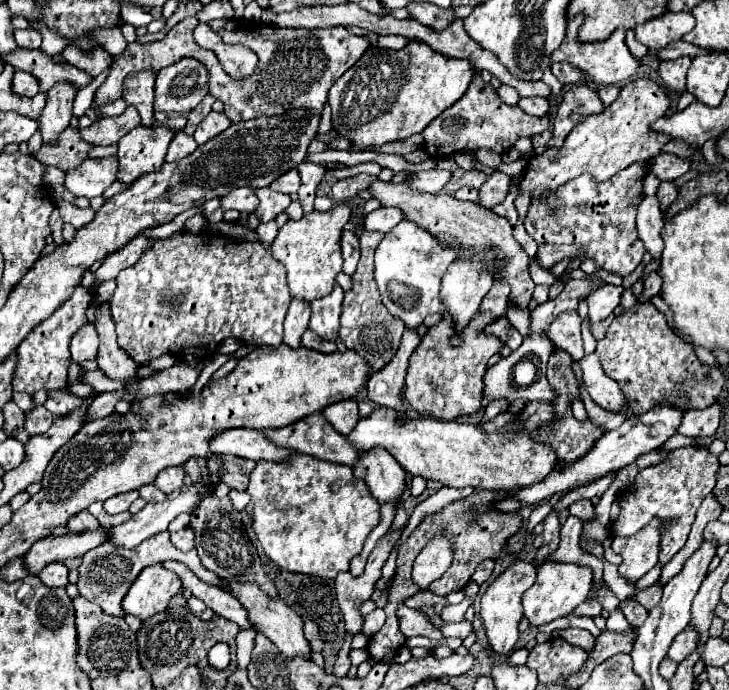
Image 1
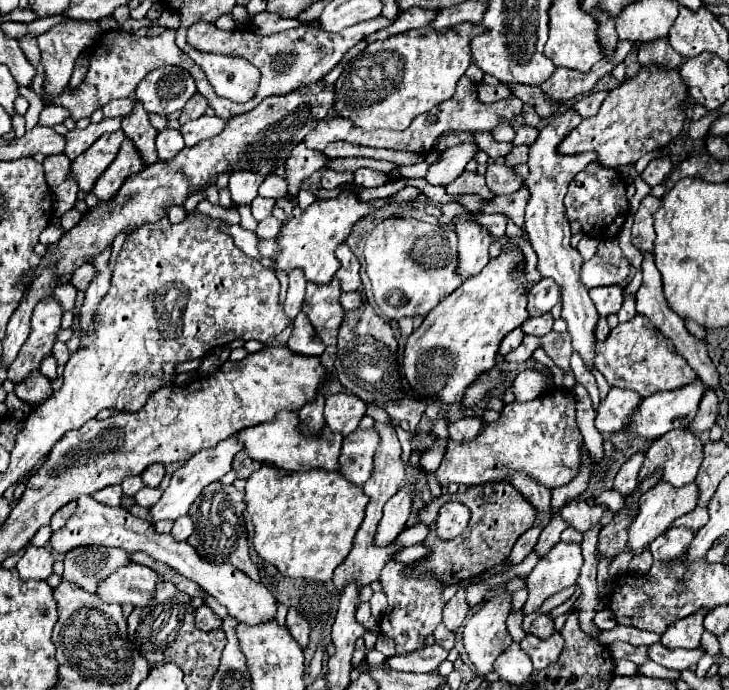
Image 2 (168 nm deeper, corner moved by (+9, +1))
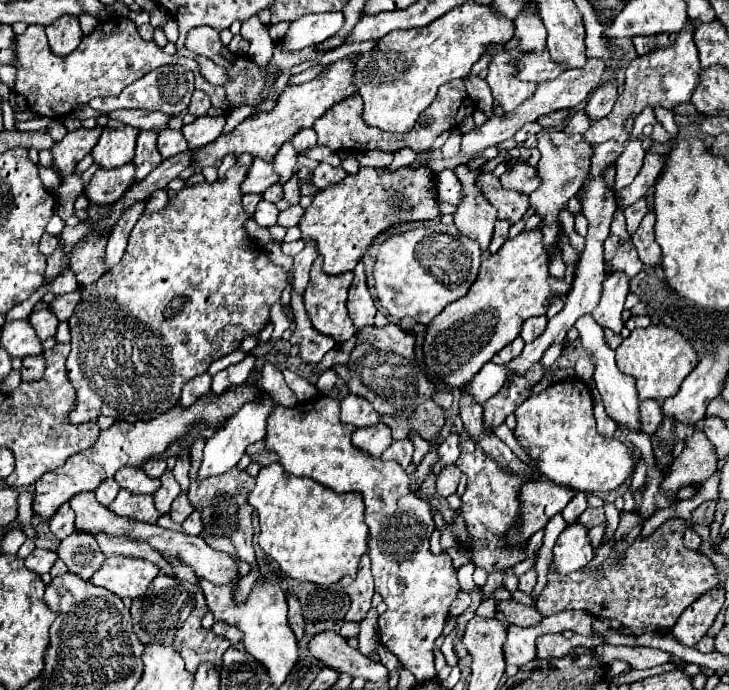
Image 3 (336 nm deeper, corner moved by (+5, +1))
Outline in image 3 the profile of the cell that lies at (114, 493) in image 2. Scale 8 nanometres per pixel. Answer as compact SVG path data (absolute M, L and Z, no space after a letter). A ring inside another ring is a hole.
M105 479L105 481L99 485L99 489L95 491L95 497L97 497L97 501L99 501L101 505L111 505L113 499L117 497L119 489L121 489L121 487L117 485L115 479Z

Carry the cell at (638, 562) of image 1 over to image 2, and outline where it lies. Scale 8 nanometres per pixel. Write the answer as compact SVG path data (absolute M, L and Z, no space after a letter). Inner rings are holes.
M667 481L657 483L655 487L651 487L649 491L645 491L639 497L639 515L637 515L637 519L629 527L629 543L627 545L633 549L633 553L641 553L643 547L649 545L653 539L657 539L659 533L665 533L667 527L677 517L693 511L695 505L697 505L697 499L699 499L699 487L697 487L695 481L693 483L687 483L683 487L673 487Z

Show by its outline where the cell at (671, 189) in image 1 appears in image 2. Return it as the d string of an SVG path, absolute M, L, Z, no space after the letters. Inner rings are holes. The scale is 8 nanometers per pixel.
M647 195L641 201L639 211L635 213L635 223L633 223L633 245L639 251L653 251L653 241L655 241L655 231L653 231L653 211L659 209L661 199L655 199Z

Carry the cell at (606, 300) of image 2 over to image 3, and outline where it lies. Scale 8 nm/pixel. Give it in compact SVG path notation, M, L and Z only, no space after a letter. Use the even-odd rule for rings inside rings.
M613 273L603 281L603 291L601 291L601 299L599 305L595 307L595 311L591 313L595 317L595 321L615 333L619 333L623 329L623 303L625 297L629 293L629 279L623 273Z

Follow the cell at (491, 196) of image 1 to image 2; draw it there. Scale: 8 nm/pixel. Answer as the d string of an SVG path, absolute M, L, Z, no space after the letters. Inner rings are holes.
M501 159L491 163L487 167L487 187L495 195L505 195L505 193L515 193L517 189L523 187L523 179L515 175L515 167L505 165Z

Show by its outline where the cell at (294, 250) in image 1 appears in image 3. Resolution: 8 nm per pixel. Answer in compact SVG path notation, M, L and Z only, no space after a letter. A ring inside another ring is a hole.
M361 167L359 173L347 175L339 185L319 191L307 207L299 229L303 241L317 243L317 251L323 257L323 271L327 275L339 275L353 271L371 241L393 223L425 221L437 215L435 175L427 167L401 167L393 173L389 169Z

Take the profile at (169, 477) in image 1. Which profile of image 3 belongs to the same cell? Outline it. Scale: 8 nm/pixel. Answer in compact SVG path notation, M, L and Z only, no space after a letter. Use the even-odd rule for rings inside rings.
M155 457L155 459L147 461L145 467L143 467L145 475L151 477L151 479L161 479L161 475L165 473L165 469L167 469L167 465L165 465L165 459L161 459L161 457Z

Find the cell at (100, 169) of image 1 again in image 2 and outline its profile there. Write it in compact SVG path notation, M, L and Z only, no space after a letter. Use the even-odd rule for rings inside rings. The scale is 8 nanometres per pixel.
M123 131L115 133L105 133L97 139L95 145L91 145L85 153L81 153L73 163L71 163L71 177L77 179L79 189L91 191L95 185L97 177L111 165L111 161L117 157L121 143L125 135Z

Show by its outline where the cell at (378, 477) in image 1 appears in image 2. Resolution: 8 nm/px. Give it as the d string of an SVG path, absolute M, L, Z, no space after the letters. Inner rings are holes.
M357 429L343 439L339 465L341 465L341 475L347 481L363 485L369 479L373 471L373 455L379 441L381 439L375 429Z

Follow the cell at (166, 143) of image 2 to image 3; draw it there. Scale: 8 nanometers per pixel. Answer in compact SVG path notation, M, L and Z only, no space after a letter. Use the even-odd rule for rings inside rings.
M161 129L159 131L159 139L157 139L157 149L159 149L163 159L169 159L173 155L179 155L179 153L187 151L187 141L183 139L181 131Z

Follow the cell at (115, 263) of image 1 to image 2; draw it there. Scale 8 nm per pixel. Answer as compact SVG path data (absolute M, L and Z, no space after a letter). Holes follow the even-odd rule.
M83 263L71 277L71 285L77 289L77 291L85 291L91 283L91 279L95 277L95 267L91 263Z

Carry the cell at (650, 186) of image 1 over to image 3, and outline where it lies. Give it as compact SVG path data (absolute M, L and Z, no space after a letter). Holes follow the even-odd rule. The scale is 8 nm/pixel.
M657 107L654 109L656 120L664 127L673 142L678 134L678 127L674 119L674 112L670 109Z

